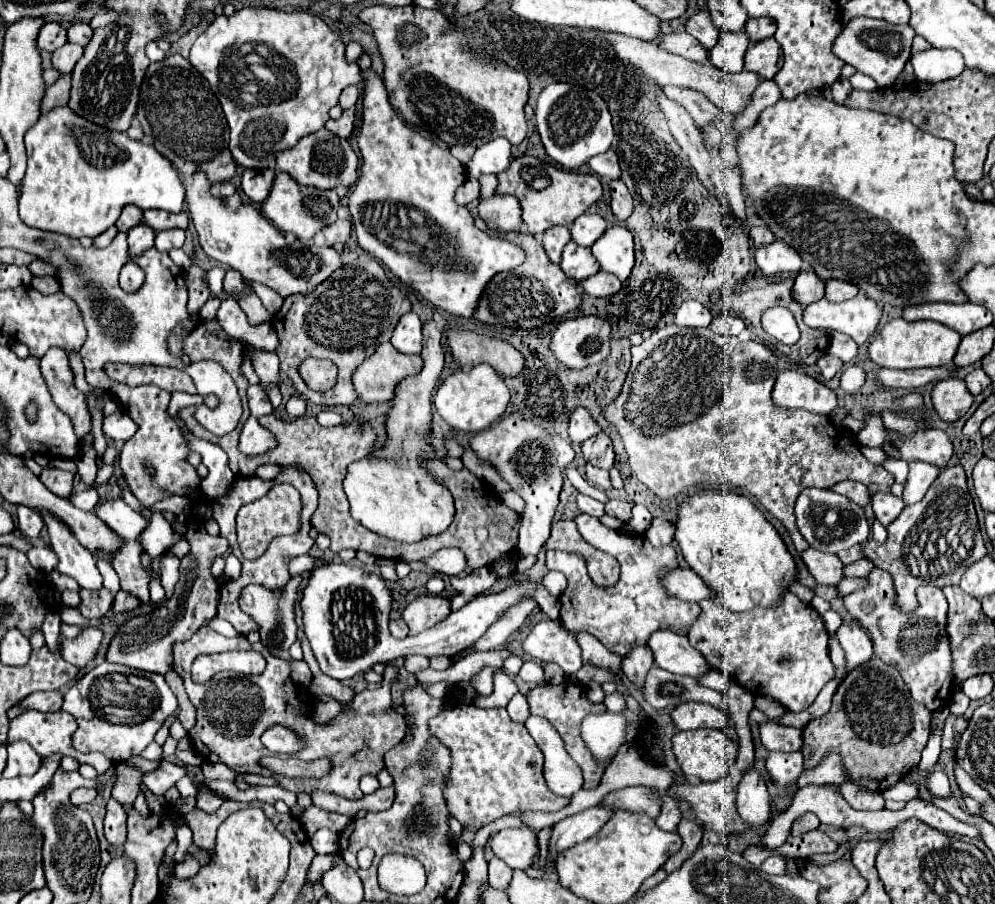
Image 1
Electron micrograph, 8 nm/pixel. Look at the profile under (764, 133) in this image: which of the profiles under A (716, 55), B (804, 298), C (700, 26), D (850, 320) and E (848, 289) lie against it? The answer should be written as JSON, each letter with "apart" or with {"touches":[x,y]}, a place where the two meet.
{"A":"apart","B":{"touches":[816,273]},"C":"apart","D":{"touches":[871,298]},"E":{"touches":[845,280]}}

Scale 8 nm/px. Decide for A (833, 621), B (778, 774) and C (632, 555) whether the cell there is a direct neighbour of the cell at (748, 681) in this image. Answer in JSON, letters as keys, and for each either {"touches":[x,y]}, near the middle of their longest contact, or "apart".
{"A":{"touches":[825,626]},"B":"apart","C":{"touches":[695,619]}}

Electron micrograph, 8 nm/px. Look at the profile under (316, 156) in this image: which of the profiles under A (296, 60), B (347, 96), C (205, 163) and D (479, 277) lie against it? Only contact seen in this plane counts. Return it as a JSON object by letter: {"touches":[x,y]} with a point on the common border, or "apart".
{"A":{"touches":[296,142]},"B":"apart","C":"apart","D":{"touches":[358,168]}}

